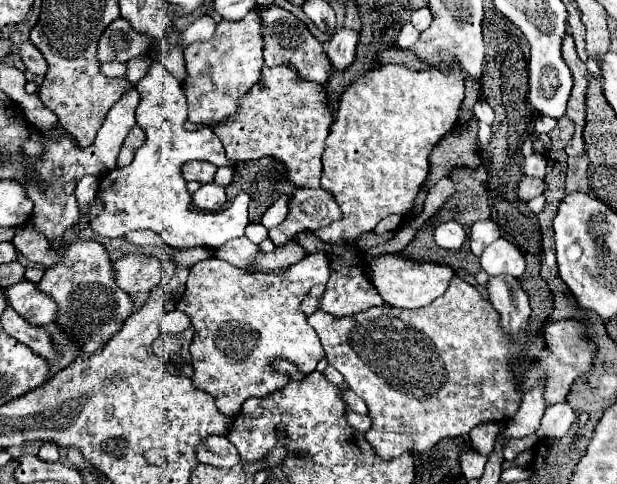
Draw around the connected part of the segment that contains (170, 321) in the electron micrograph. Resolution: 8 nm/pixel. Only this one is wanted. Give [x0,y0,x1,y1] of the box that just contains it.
[161,310,191,334]

